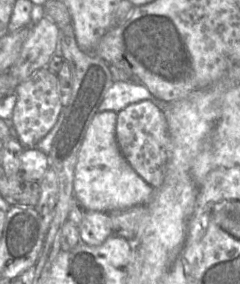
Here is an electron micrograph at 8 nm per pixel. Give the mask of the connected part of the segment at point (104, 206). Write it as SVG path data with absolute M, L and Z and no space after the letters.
M98 112L92 119L78 153L75 167L74 193L88 211L124 210L147 205L155 189L141 178L120 151L116 140L117 113Z

